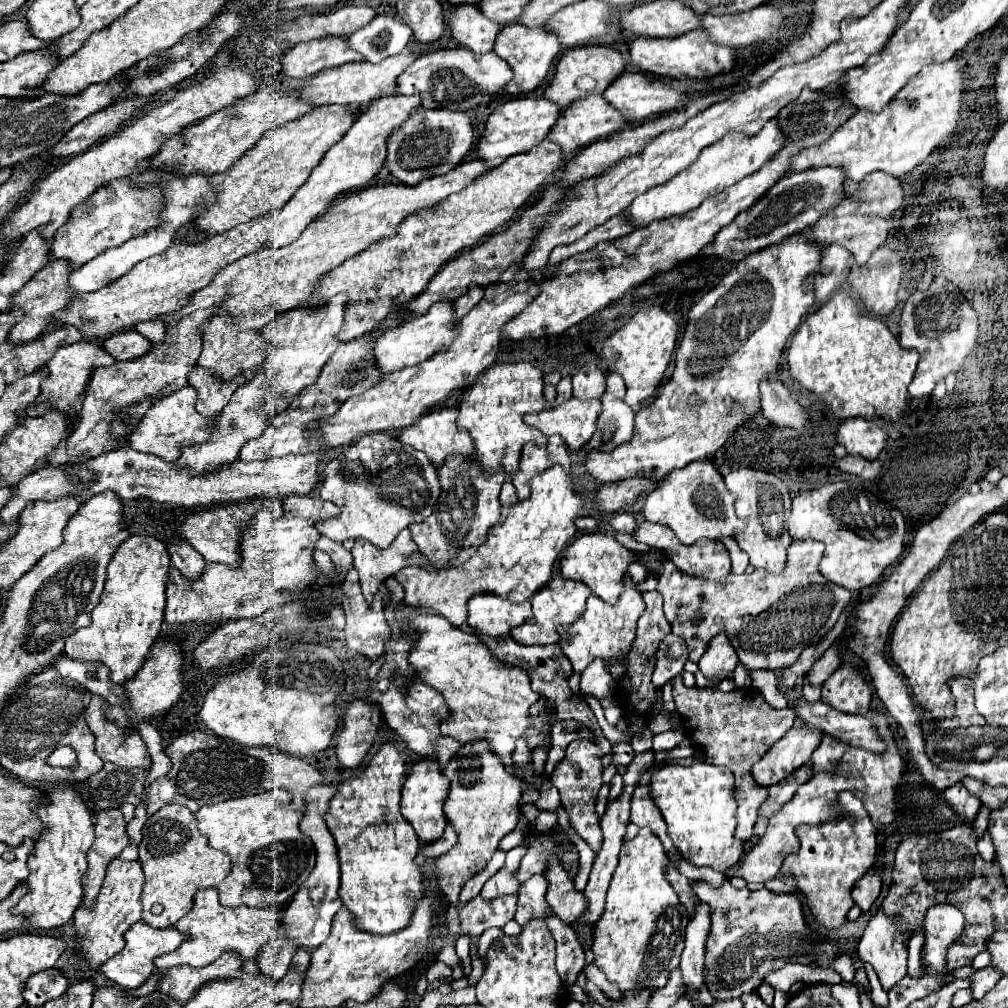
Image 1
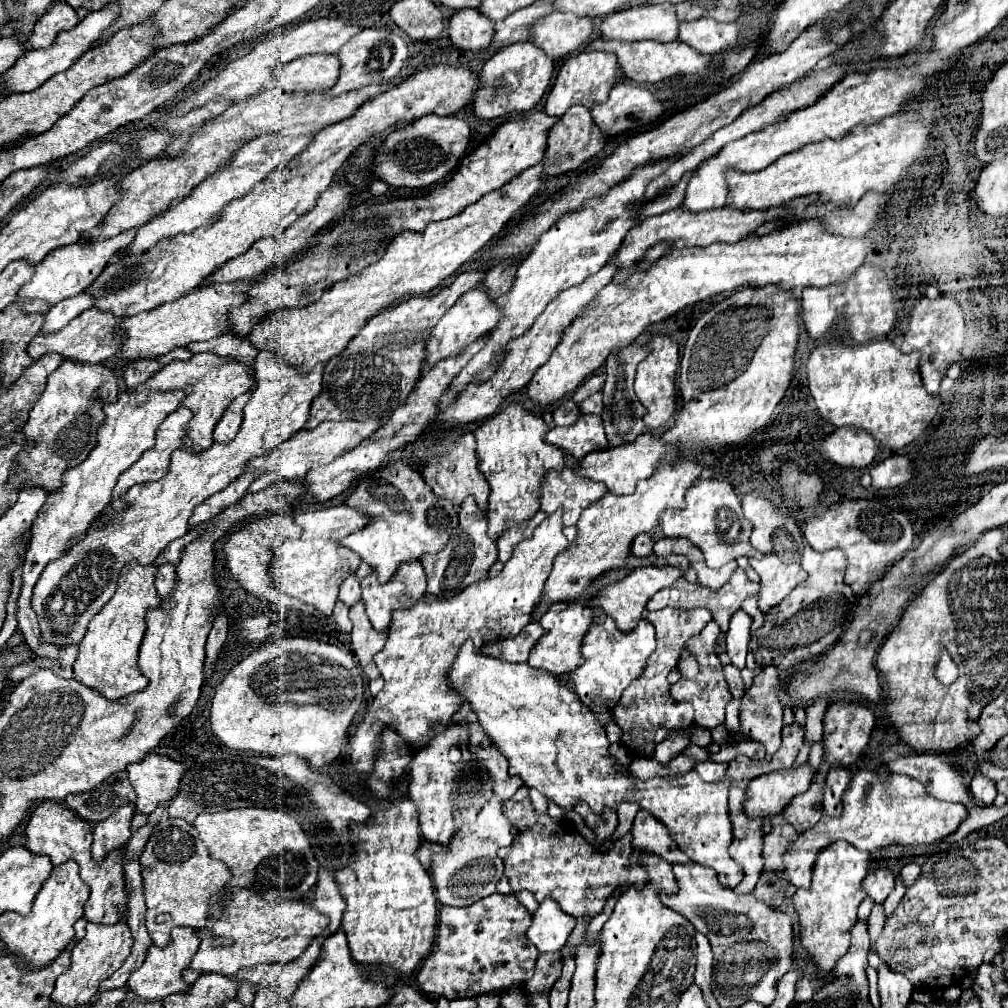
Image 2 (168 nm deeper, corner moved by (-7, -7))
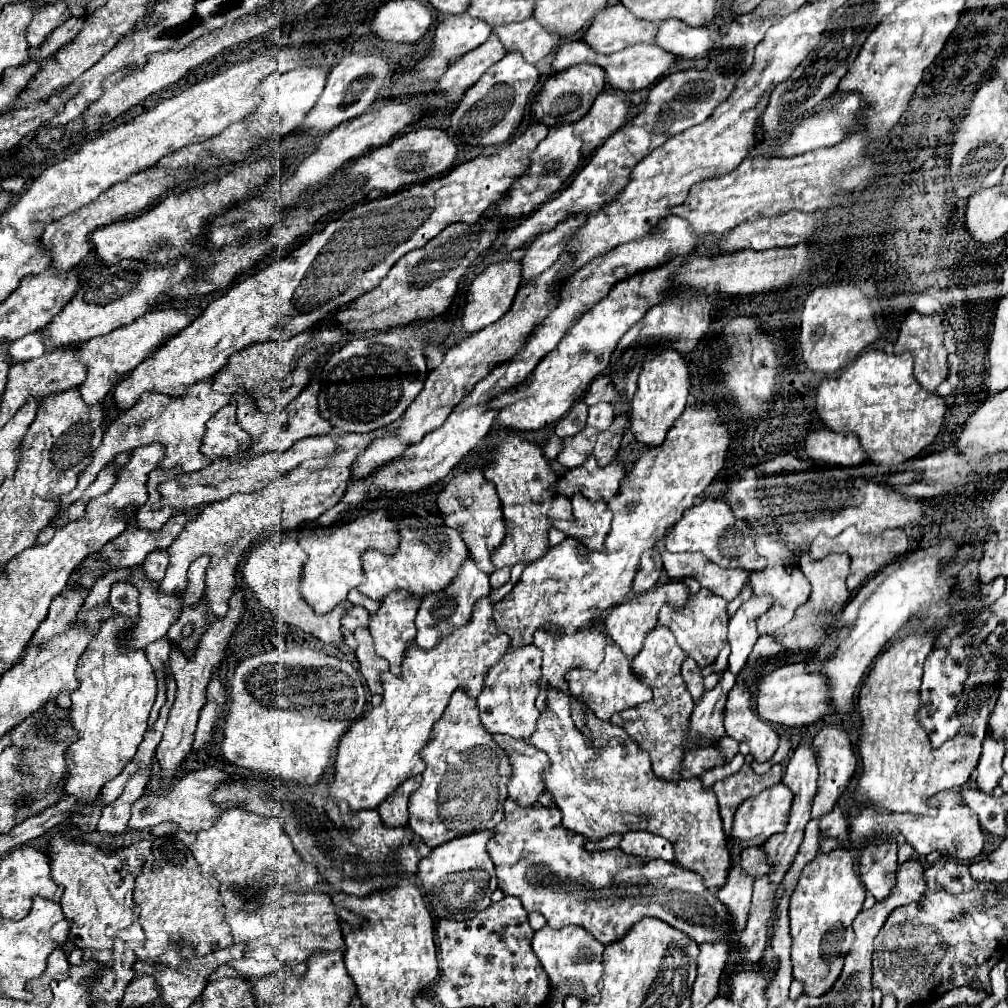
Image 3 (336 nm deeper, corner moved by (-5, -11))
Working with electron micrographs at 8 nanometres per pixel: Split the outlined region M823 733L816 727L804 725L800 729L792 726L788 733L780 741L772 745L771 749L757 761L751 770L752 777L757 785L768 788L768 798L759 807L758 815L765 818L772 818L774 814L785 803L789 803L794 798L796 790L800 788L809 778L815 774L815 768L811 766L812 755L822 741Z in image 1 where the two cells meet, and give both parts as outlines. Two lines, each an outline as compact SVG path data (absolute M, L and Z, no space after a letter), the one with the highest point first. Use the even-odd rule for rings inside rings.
M804 725L800 729L792 726L780 741L757 761L751 770L757 785L769 788L784 781L793 770L811 762L812 755L822 741L823 733L816 727Z
M806 763L804 766L800 766L800 769L793 770L793 773L789 774L784 781L770 786L768 798L759 807L758 815L772 818L776 812L782 809L785 803L789 803L794 798L796 790L800 788L800 785L809 781L813 774L815 774L815 768L810 763Z

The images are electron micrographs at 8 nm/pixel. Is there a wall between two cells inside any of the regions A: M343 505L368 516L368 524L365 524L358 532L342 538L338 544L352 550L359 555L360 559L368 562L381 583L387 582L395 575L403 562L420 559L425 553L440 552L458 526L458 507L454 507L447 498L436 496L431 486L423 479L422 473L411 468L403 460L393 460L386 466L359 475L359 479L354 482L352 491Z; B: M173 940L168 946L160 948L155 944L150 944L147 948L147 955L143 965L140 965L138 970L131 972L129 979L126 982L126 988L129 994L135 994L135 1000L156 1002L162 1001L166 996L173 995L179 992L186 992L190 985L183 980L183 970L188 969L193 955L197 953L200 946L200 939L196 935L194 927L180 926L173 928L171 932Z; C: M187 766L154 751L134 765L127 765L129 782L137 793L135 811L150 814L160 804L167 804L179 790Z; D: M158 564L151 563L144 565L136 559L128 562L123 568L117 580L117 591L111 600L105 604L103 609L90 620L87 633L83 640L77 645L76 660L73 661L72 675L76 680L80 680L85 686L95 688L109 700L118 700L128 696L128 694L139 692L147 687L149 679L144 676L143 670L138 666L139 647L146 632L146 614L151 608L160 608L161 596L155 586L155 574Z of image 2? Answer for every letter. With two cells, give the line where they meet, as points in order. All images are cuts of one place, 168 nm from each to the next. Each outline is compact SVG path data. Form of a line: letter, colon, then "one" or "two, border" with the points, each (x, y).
A: one
B: one
C: one
D: one

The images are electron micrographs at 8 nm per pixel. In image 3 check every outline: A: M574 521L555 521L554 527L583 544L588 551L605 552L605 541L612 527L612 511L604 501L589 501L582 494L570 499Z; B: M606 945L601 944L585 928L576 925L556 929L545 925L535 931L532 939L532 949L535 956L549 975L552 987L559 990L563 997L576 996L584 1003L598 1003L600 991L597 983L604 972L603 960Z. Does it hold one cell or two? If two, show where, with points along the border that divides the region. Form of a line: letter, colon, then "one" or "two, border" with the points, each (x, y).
A: one
B: one

